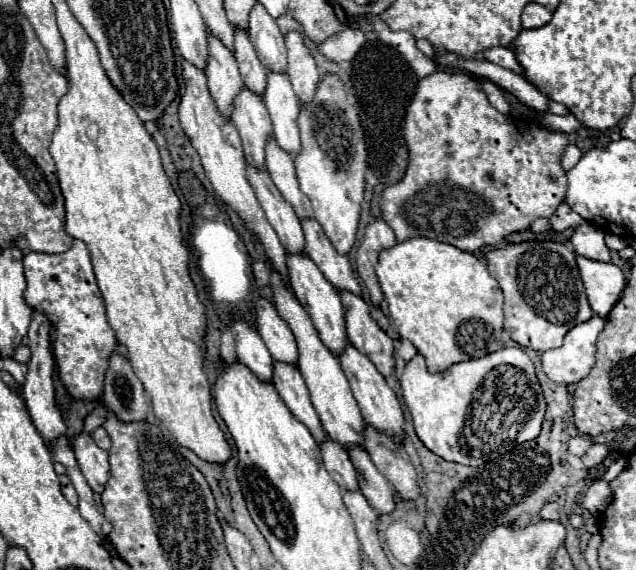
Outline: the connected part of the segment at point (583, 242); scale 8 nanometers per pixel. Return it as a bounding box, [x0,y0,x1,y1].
[571,222,609,262]

